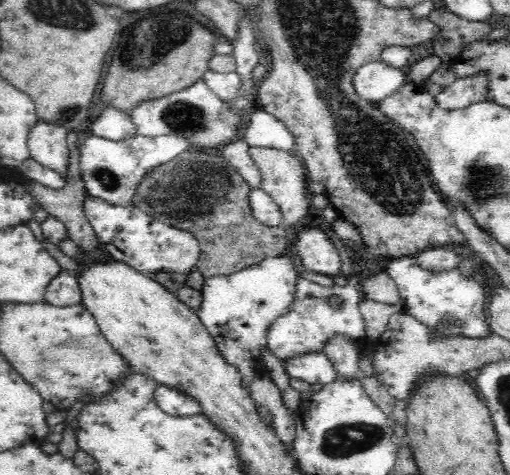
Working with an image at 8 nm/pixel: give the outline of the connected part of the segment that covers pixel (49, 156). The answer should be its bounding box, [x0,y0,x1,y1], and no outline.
[28,120,70,179]

